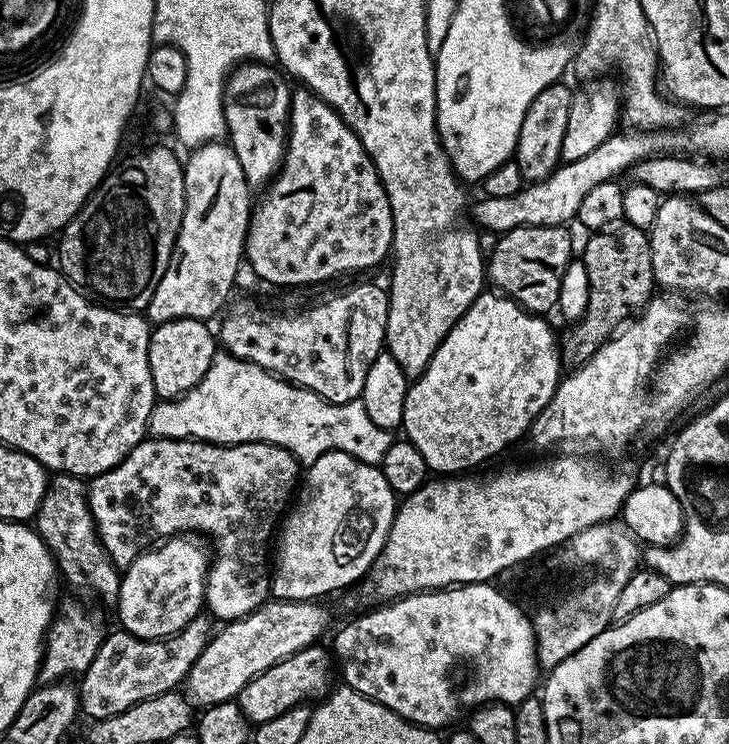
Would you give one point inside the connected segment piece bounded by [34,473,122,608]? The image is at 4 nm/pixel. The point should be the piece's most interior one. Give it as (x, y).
(64, 521)

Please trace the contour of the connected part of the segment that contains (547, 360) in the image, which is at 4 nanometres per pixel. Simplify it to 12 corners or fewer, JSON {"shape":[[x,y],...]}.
{"shape":[[485,290],[409,383],[403,435],[464,474],[562,379],[543,315]]}

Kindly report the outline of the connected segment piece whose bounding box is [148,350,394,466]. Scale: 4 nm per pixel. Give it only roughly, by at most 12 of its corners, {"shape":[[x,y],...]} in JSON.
{"shape":[[217,351],[148,432],[266,442],[304,466],[378,466],[394,439],[360,400],[335,404]]}

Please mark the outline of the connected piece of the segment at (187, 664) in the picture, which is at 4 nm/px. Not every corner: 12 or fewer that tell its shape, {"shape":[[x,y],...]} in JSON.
{"shape":[[109,631],[79,677],[93,721],[179,689],[213,635]]}

